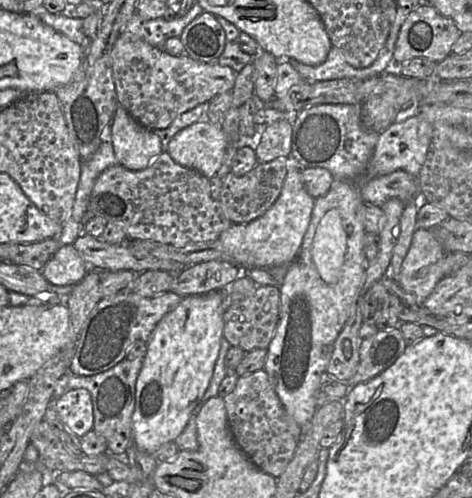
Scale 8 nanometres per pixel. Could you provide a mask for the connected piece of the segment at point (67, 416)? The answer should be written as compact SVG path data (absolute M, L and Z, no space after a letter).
M84 388L71 389L63 394L56 402L56 411L62 423L79 438L93 429L92 399Z

